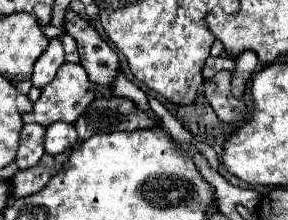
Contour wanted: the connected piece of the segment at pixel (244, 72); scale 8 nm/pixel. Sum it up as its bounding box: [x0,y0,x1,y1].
[232,51,258,99]

